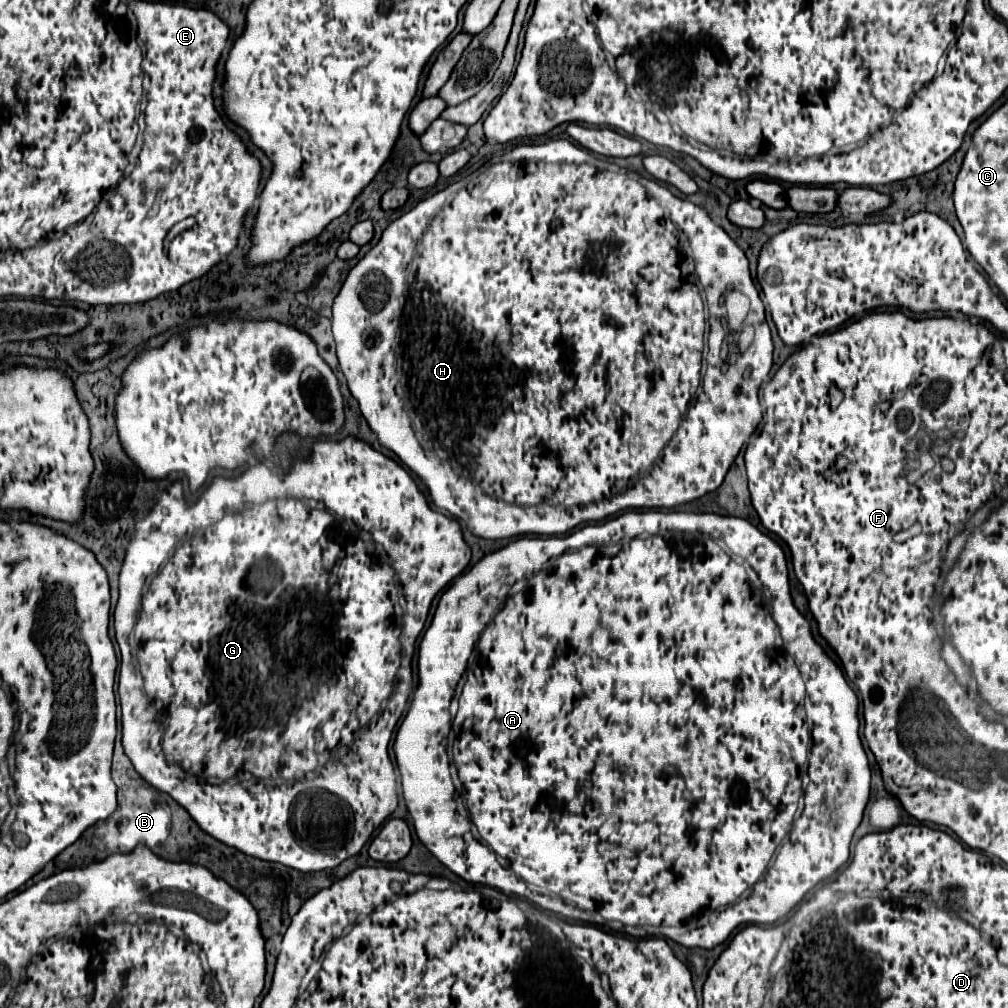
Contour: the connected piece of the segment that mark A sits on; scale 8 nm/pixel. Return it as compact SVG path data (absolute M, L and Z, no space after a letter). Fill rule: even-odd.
M650 509L650 510L646 510L646 511L638 511L638 510L637 510L637 511L636 511L636 510L628 510L628 511L625 511L625 512L623 512L623 513L622 513L622 514L621 514L621 515L620 515L620 516L619 516L619 517L616 517L616 518L613 518L613 519L610 519L610 520L609 520L609 521L606 521L606 522L601 522L601 523L594 523L594 524L593 524L593 525L591 525L591 524L588 524L588 525L585 525L585 526L583 526L583 527L582 527L582 528L580 528L580 529L578 529L578 530L577 530L577 531L576 531L576 532L573 532L573 534L569 534L569 536L547 536L547 537L546 537L546 538L545 538L545 537L541 537L541 536L538 536L538 537L537 537L537 538L536 538L536 537L535 537L535 536L523 536L523 537L521 537L521 538L519 538L519 539L516 539L516 540L515 540L515 542L511 542L511 544L507 544L507 546L505 546L505 548L501 548L501 550L495 550L495 552L491 552L491 554L485 554L485 556L483 556L483 558L481 558L481 560L479 560L479 562L477 562L477 564L475 564L475 566L473 566L473 568L471 568L471 570L469 570L469 572L463 572L463 574L459 574L459 576L457 576L457 578L455 578L455 582L453 582L453 584L451 584L451 586L449 586L449 588L447 588L447 590L445 590L445 592L443 592L443 594L441 594L441 598L439 598L439 602L437 602L437 608L435 608L435 614L433 614L433 620L431 620L431 624L429 624L429 628L427 628L427 630L425 630L425 634L423 634L423 638L421 638L421 644L419 644L419 658L417 658L417 676L419 676L419 684L417 684L417 686L415 686L415 690L413 690L413 694L411 694L411 706L409 706L409 710L407 710L407 714L405 714L405 718L403 718L403 722L401 722L401 726L399 726L399 730L397 730L397 734L395 734L395 742L393 742L393 752L395 752L395 760L397 760L397 766L399 766L399 772L401 772L401 784L403 784L403 798L405 798L405 804L407 804L407 810L409 810L409 816L411 816L411 820L413 820L413 826L415 826L415 832L417 832L417 836L419 836L419 840L421 840L421 842L423 842L423 844L425 844L425 846L427 846L427 850L429 850L429 852L431 852L431 854L433 854L433 856L437 856L437 858L439 858L439 860L441 860L441 862L443 862L443 864L445 864L445 866L447 866L447 868L449 868L449 870L451 870L451 872L455 872L455 874L457 874L457 876L459 876L459 878L463 878L463 880L467 880L467 882L473 882L473 884L487 884L487 886L493 886L493 888L499 888L499 890L503 890L503 892L505 892L505 894L515 894L515 896L521 896L521 898L525 898L525 900L529 900L529 902L533 902L533 904L537 904L537 906L541 906L541 908L543 908L543 910L551 910L551 912L557 912L557 914L559 914L559 916L565 916L565 918L571 918L571 920L581 920L581 922L591 922L591 924L597 924L597 926L601 926L601 924L603 924L603 922L611 922L611 920L619 920L619 922L623 922L623 924L625 924L625 926L631 926L631 928L641 928L641 932L643 932L643 934L645 934L645 936L657 936L657 938L665 938L665 936L667 936L667 938L671 938L671 940L673 940L673 942L679 942L679 944L681 944L681 946L685 946L685 948L707 948L707 950L711 950L711 948L715 948L715 946L719 946L719 944L723 944L723 942L725 942L725 940L727 940L727 938L729 938L729 936L731 936L731 932L733 932L733 930L735 930L735 928L739 928L739 926L745 926L745 924L775 924L775 922L777 922L777 920L781 920L781 918L785 918L785 916L787 916L787 914L789 914L789 912L791 912L791 910L793 910L793 908L795 908L795 906L797 906L797 904L799 904L799 902L801 902L801 900L803 900L803 898L805 898L805 894L807 894L807 892L809 892L809 890L813 890L813 888L815 888L815 886L817 886L817 884L819 884L819 882L823 882L823 880L827 880L827 878L831 878L831 876L833 876L833 874L835 874L835 872L837 872L837 870L839 870L839 868L841 868L841 866L843 866L843 864L845 864L845 862L847 862L847 860L849 860L849 846L851 846L851 838L853 838L853 834L855 834L855 830L857 830L857 826L859 826L859 824L861 824L861 818L863 818L863 812L865 812L865 806L867 806L867 802L869 802L869 790L871 790L871 770L869 770L869 762L867 762L867 754L865 754L865 750L863 750L863 744L861 744L861 740L859 740L859 700L857 700L857 696L855 696L855 692L853 692L853 690L851 690L851 686L849 686L849 684L847 684L847 680L845 680L845 676L843 676L843 672L841 672L841 668L839 668L839 666L837 666L837 664L835 664L835 660L833 660L833 658L831 658L831 656L829 656L829 654L827 654L827 652L825 652L825 648L823 648L823 646L821 646L821 644L819 644L819 642L817 642L817 640L815 640L815 638L813 638L813 634L811 634L811 626L809 626L809 622L807 622L807 620L805 620L805 616L803 616L803 614L801 614L801 612L799 612L799 610L797 610L797 608L795 608L795 606L793 606L793 598L791 598L791 592L789 592L789 574L787 574L787 560L785 560L785 554L783 554L783 548L781 548L781 546L779 546L779 544L777 544L777 542L775 542L775 540L773 540L773 538L769 538L769 536L767 536L767 534L763 534L763 532L761 532L761 530L757 530L757 528L755 528L755 526L753 526L753 524L751 524L751 522L749 522L749 520L745 520L745 518L737 518L737 516L719 516L719 514L686 514L686 513L685 513L685 512L677 512L677 511L672 511L672 512L669 512L669 511L662 511L662 510L655 510L655 509L654 509L654 510L653 510L653 509ZM671 530L679 530L679 532L703 532L703 534L711 534L711 536L713 536L713 538L715 538L715 540L717 540L717 538L719 538L719 540L723 540L723 542L725 542L725 544L727 544L727 548L729 548L729 550L731 550L731 552L735 552L735 554L741 554L741 556L743 556L743 560L747 560L747 564L749 564L749 566L751 566L751 568L753 568L753 570L755 570L755 572L757 572L757 576L759 576L759 580L761 580L761 584L763 584L763 588L761 588L761 592L753 592L753 588L751 588L751 586L749 586L749 578L747 578L747 572L745 572L745 568L743 568L743 566L739 566L739 564L735 564L735 562L733 562L733 570L731 570L731 568L729 568L729 572L727 572L727 570L717 570L717 566L713 566L713 568L709 568L709 570L705 570L705 572L703 572L703 562L701 562L701 552L697 552L697 550L695 550L695 546L693 546L693 544L687 544L687 542L685 542L685 540L681 540L681 542L675 542L675 538L669 538L669 540L667 540L667 538L665 538L665 536L661 536L661 534L667 534L667 536L669 536L669 532L671 532ZM645 532L647 532L647 534L651 534L651 536L649 536L649 538L639 538L639 534L645 534ZM523 578L527 578L527 588L525 588L525 590L523 590L523 592L517 592L517 594L513 594L513 596L509 596L509 590L511 590L511 586L513 586L513 584L515 584L515 582L517 582L517 580L523 580ZM473 646L475 646L475 662L473 662L473 664L471 664L471 666L469 666L469 670L467 670L467 668L468 668L468 660L469 660L469 657L470 657L470 656L471 656L471 650L473 650ZM466 670L467 670L467 680L465 680L465 686L463 686L463 694L461 694L461 698L459 698L459 710L457 710L457 716L455 716L455 720L453 720L453 732L455 732L455 742L453 742L453 762L455 762L455 768L457 768L457 776L459 776L459 780L461 780L461 782L463 782L463 790L465 790L465 792L463 792L463 794L461 794L461 796L463 796L463 800L461 800L461 798L459 798L459 796L457 796L457 792L455 792L455 786L454 786L454 785L453 785L453 780L452 780L452 778L451 778L451 774L450 774L450 763L451 763L451 762L450 762L450 759L449 759L449 757L448 757L448 752L447 752L447 736L449 736L449 724L451 724L451 714L449 714L449 704L451 704L451 698L453 698L453 694L455 694L455 688L457 688L457 684L459 684L459 680L461 680L461 679L462 679L462 678L463 678L463 675L464 675L464 674L465 674L465 672L466 672ZM803 680L805 680L805 681L806 681L806 692L807 692L807 704L805 704L805 706L804 706L804 707L805 707L805 710L806 710L806 713L807 713L807 719L808 719L808 721L809 721L809 723L810 723L810 724L812 724L812 729L811 729L811 738L812 738L812 746L811 746L811 744L809 744L809 726L807 726L807 722L805 722L805 712L803 712L803 698L805 698L805 682L803 682ZM809 750L810 750L810 753L809 753L809 786L807 786L807 790L805 790L805 808L803 808L803 812L801 812L801 816L799 816L799 818L797 818L797 820L795 820L795 824L793 824L793 816L795 816L795 812L797 812L797 802L799 802L799 798L801 798L801 770L803 770L803 764L805 764L805 762L807 762L807 752L809 752ZM467 808L469 808L469 814L471 814L471 822L475 822L475 826L477 826L477 832L479 832L479 838L481 838L481 840L483 840L483 842L481 842L481 840L477 840L477 838L473 838L473 834L471 834L471 824L469 824L469 816L467 816ZM789 830L791 830L791 836L789 836L789 840L787 840L787 842L785 842L785 843L784 843L784 844L783 844L783 845L782 845L782 846L780 846L780 847L779 847L779 854L777 854L777 856L775 856L775 859L774 859L774 857L773 857L773 852L775 852L775 850L777 850L777 846L779 846L779 844L781 844L781 842L783 842L783 838L787 838L787 834L789 834ZM747 890L749 890L749 896L747 896L747 898L743 898L743 896L741 896L741 894L743 894L743 892L747 892Z

